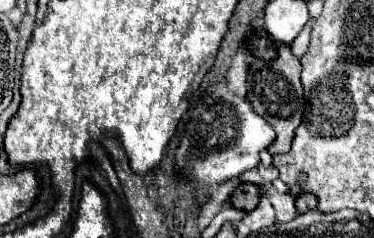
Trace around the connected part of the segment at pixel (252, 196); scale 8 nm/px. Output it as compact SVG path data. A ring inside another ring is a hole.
M242 183L242 185L232 193L230 199L232 199L234 207L252 211L254 207L258 207L262 195L264 195L264 189L262 189L260 185L254 185L254 183Z

